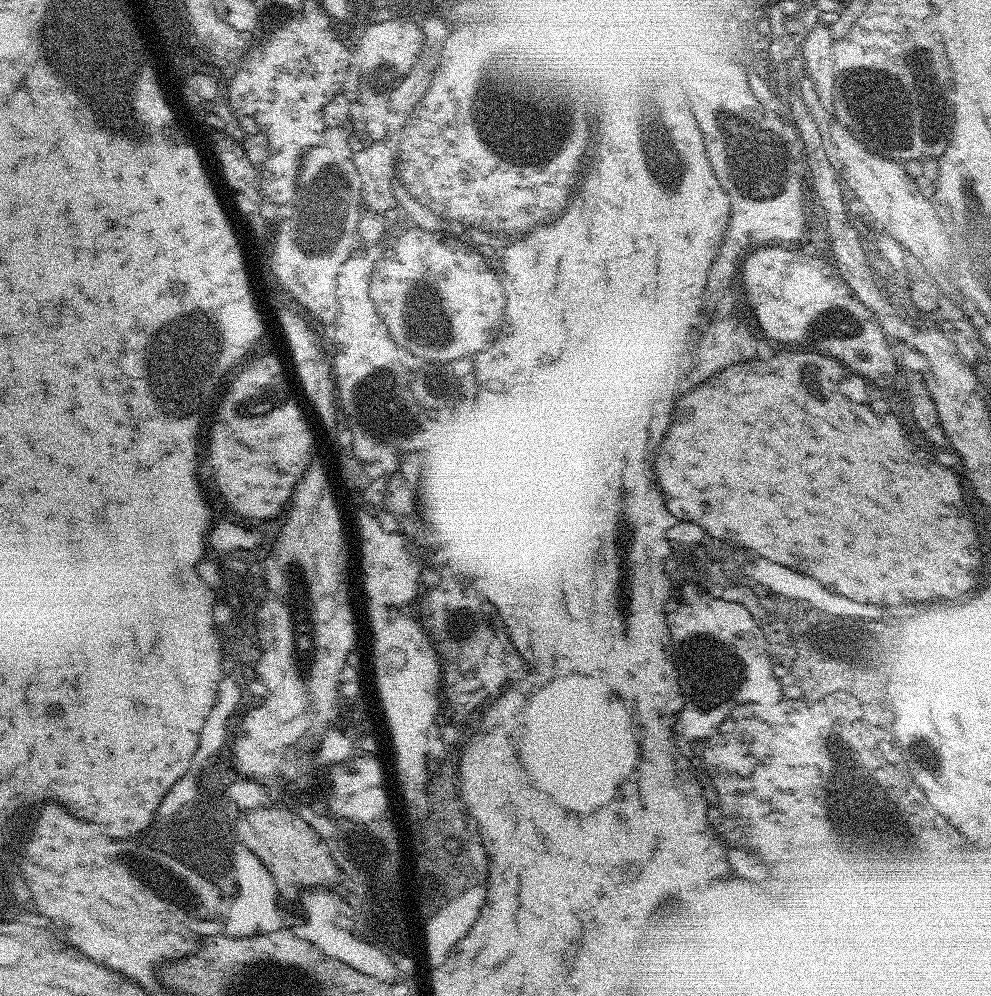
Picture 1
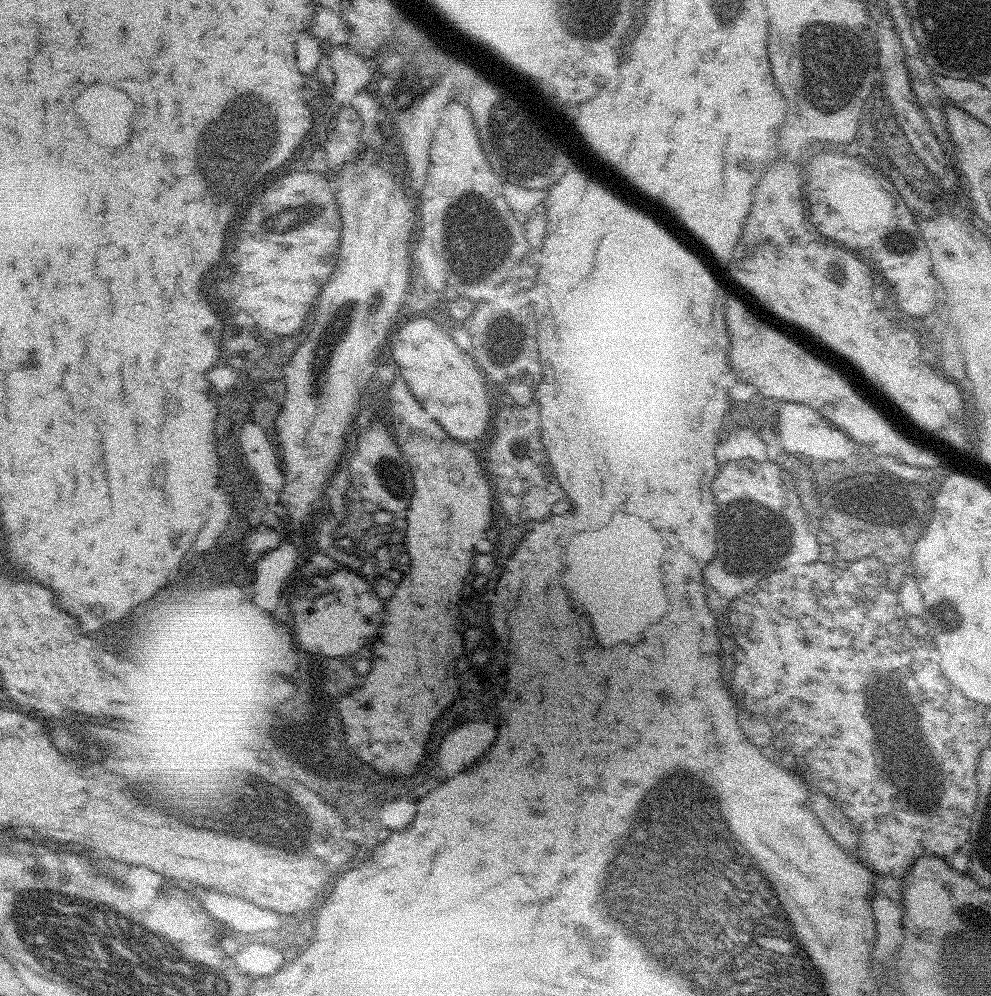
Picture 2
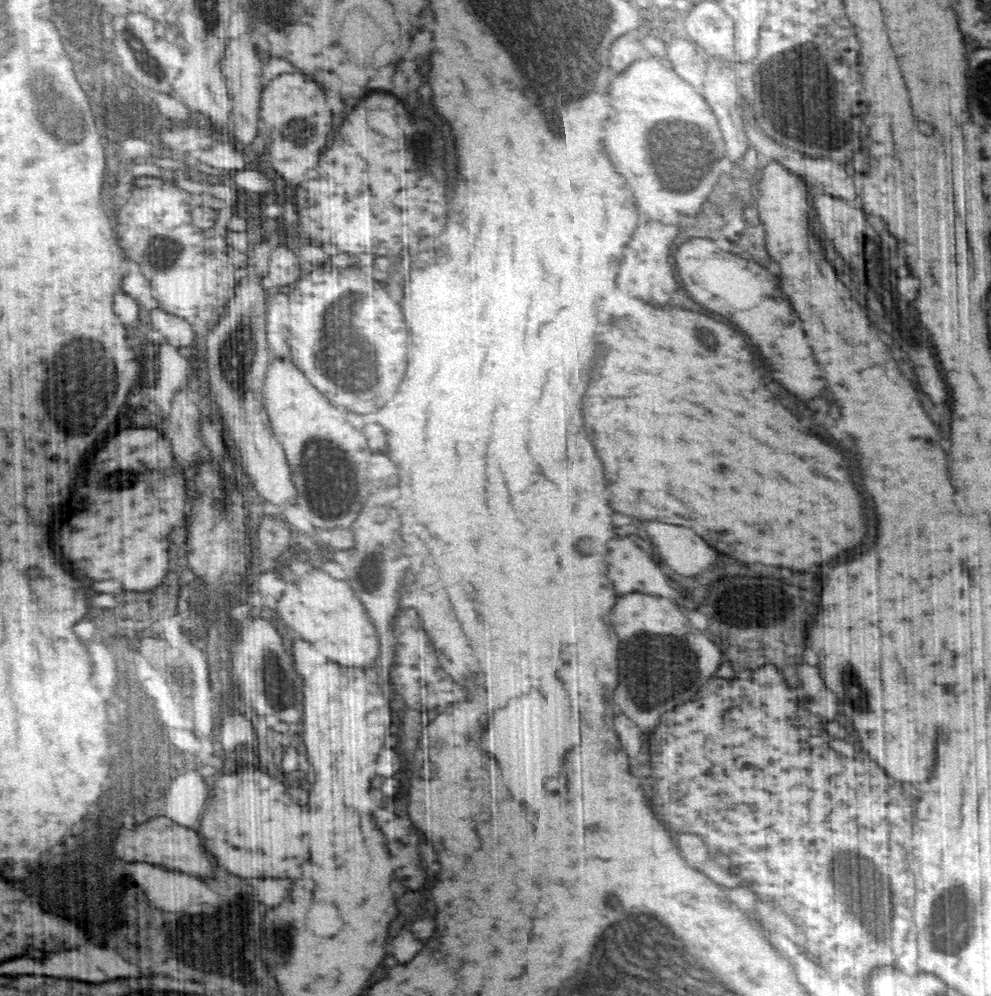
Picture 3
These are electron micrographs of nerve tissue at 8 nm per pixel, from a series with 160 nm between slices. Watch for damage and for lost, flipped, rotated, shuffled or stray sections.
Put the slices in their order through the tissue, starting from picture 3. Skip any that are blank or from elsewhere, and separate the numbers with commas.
3, 2, 1

